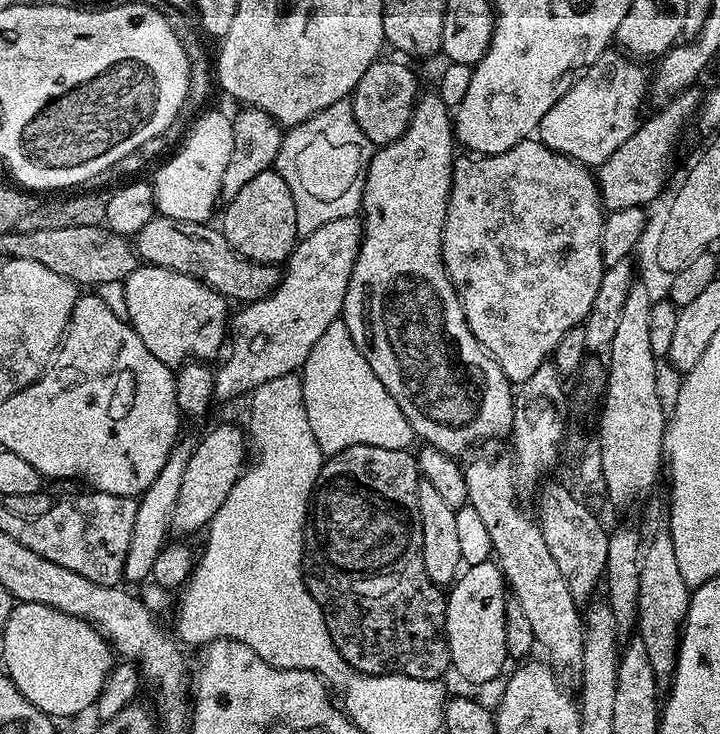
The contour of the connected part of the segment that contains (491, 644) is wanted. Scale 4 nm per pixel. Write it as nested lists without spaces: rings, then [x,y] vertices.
[[[487,560],[469,564],[447,589],[446,630],[451,667],[472,684],[488,684],[509,659],[506,646],[506,606],[510,589],[499,563]]]

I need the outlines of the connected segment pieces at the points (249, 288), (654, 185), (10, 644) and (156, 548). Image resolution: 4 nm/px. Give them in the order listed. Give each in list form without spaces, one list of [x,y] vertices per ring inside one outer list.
[[[157,214],[152,217],[150,222],[146,222],[146,226],[142,226],[140,232],[136,233],[134,237],[134,251],[145,265],[170,268],[175,272],[192,276],[195,280],[208,284],[214,291],[232,302],[235,302],[235,300],[251,302],[271,296],[272,291],[280,284],[282,277],[281,269],[271,264],[259,264],[253,260],[246,259],[245,256],[238,255],[230,246],[230,242],[224,236],[223,231],[219,227],[211,228],[212,226],[208,222],[203,224],[182,222],[181,220],[166,218]]]
[[[693,86],[679,92],[674,99],[663,105],[654,116],[645,119],[610,158],[598,168],[598,183],[600,198],[604,201],[605,209],[621,212],[627,208],[641,208],[659,194],[668,180],[668,171],[672,168],[672,159],[676,156],[676,147],[688,128],[688,123],[697,119],[700,111],[702,92]]]
[[[17,603],[2,636],[3,671],[31,704],[53,718],[89,711],[114,667],[114,649],[92,621],[45,604]]]
[[[187,447],[173,448],[170,458],[166,458],[166,466],[158,473],[158,478],[150,482],[150,486],[138,498],[134,514],[134,534],[130,534],[130,550],[126,550],[124,577],[130,583],[149,579],[158,554],[163,551],[170,536],[172,511],[174,502],[178,502],[178,490],[182,490],[182,474],[186,474],[186,462],[190,462],[190,451]]]

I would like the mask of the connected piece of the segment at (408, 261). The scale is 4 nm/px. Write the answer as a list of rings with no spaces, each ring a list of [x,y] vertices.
[[[432,90],[419,97],[416,108],[412,111],[412,120],[408,128],[394,142],[377,147],[372,154],[372,162],[368,167],[366,182],[364,183],[364,202],[362,205],[362,216],[366,221],[364,241],[360,243],[360,253],[356,259],[356,265],[350,278],[350,286],[346,290],[344,299],[344,311],[342,319],[344,325],[350,330],[350,338],[354,338],[354,346],[360,348],[360,353],[370,362],[370,370],[378,374],[378,382],[386,386],[388,393],[398,402],[402,414],[410,422],[413,433],[424,439],[425,445],[442,450],[447,456],[459,457],[459,452],[467,450],[471,444],[480,444],[483,440],[496,440],[499,436],[507,437],[512,430],[512,419],[514,418],[514,385],[506,378],[502,366],[491,356],[478,342],[478,338],[470,330],[468,319],[464,313],[462,302],[456,293],[456,287],[446,274],[446,266],[442,258],[442,242],[444,241],[444,223],[448,213],[448,196],[452,192],[452,165],[454,163],[454,120],[450,110],[442,102],[439,91]]]

